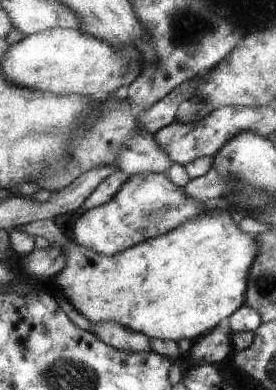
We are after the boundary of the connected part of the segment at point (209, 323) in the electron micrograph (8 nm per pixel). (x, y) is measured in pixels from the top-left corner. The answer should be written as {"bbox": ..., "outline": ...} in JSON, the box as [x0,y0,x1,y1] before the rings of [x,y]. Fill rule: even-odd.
{"bbox":[17,207,260,340],"outline":[[[212,207],[204,216],[188,221],[172,232],[144,241],[114,256],[75,243],[55,219],[31,222],[17,230],[26,231],[33,237],[46,237],[51,245],[64,247],[68,266],[52,283],[55,292],[66,297],[87,319],[93,323],[116,321],[150,338],[163,340],[197,339],[199,335],[213,331],[223,319],[235,315],[246,304],[252,265],[260,252],[257,236],[244,232],[231,212],[217,207]]]}

